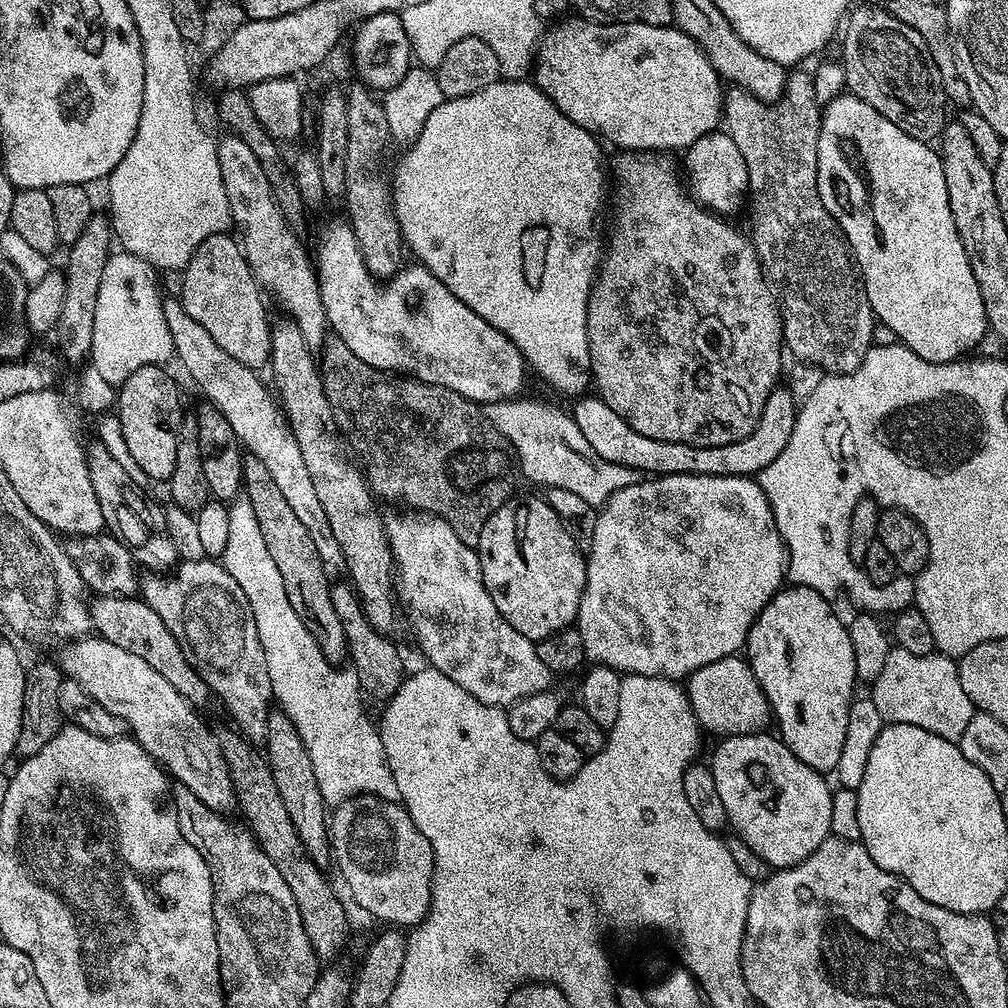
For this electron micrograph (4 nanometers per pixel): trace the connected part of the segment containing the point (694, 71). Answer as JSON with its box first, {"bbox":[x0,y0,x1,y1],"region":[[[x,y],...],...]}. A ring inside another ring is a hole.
{"bbox":[534,18,722,154],"region":[[[564,18],[553,23],[549,27],[553,28],[549,32],[547,29],[541,35],[534,61],[534,83],[536,87],[544,91],[546,98],[550,98],[550,102],[554,102],[554,106],[558,106],[558,110],[562,110],[562,114],[566,114],[566,118],[570,118],[570,122],[582,126],[601,141],[607,142],[609,140],[610,143],[617,144],[615,146],[617,149],[630,152],[659,152],[661,154],[675,153],[675,148],[687,150],[691,144],[698,142],[698,138],[702,138],[708,132],[717,131],[722,120],[722,91],[720,92],[722,81],[720,75],[714,70],[714,66],[706,58],[704,51],[698,46],[698,42],[694,42],[694,38],[690,38],[682,29],[675,26],[599,24],[583,18],[568,19]]]}

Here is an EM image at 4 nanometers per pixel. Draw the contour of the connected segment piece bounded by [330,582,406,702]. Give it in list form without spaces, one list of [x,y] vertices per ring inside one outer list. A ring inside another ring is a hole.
[[[333,583],[330,587],[330,602],[334,602],[334,610],[342,626],[348,629],[348,648],[350,664],[354,669],[356,677],[360,679],[360,687],[365,693],[368,692],[379,702],[391,700],[392,695],[400,689],[400,685],[406,679],[404,672],[404,660],[400,652],[391,644],[385,633],[374,630],[364,613],[364,607],[360,605],[360,598],[351,583]]]

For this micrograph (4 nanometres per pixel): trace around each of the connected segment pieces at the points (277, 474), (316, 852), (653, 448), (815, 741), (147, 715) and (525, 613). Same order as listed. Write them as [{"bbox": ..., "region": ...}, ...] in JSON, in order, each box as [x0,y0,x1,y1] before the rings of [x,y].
[{"bbox":[163,297,347,575],"region":[[[179,297],[163,299],[163,313],[170,329],[173,351],[177,361],[180,360],[197,386],[207,395],[209,403],[215,405],[220,413],[230,422],[231,429],[236,434],[237,441],[253,456],[265,463],[266,470],[277,483],[278,490],[285,495],[286,502],[294,510],[298,520],[310,532],[310,538],[317,547],[322,558],[324,571],[329,575],[343,575],[347,571],[345,555],[334,530],[323,511],[322,502],[315,493],[314,482],[303,461],[302,452],[297,439],[291,434],[291,429],[285,419],[282,419],[279,407],[274,402],[258,378],[259,373],[236,358],[231,358],[226,350],[214,341],[203,325],[186,314]]]},{"bbox":[262,710,334,869],"region":[[[273,710],[269,714],[262,752],[270,766],[270,774],[274,774],[274,782],[278,782],[278,794],[282,794],[290,822],[294,822],[294,830],[298,830],[298,838],[302,838],[302,846],[306,846],[306,854],[310,854],[320,869],[327,869],[327,864],[331,865],[334,860],[330,843],[330,812],[322,798],[322,790],[318,790],[318,778],[314,778],[310,754],[306,754],[306,742],[302,742],[298,726],[290,722],[286,713]]]},{"bbox":[570,386,798,477],"region":[[[777,386],[766,400],[766,406],[754,426],[754,430],[746,438],[726,446],[699,448],[682,442],[662,442],[654,438],[646,438],[646,434],[638,434],[638,430],[630,430],[606,402],[595,395],[588,394],[575,401],[576,409],[570,415],[575,420],[578,430],[590,446],[594,446],[594,454],[606,458],[606,462],[614,462],[618,466],[635,468],[637,473],[657,476],[747,476],[755,477],[782,450],[786,450],[786,442],[790,442],[790,434],[794,434],[794,422],[798,411],[798,401],[791,395],[787,387]]]},{"bbox":[746,586,858,774],"region":[[[784,586],[777,592],[775,598],[765,606],[758,614],[758,618],[752,624],[752,629],[748,632],[748,642],[746,645],[746,659],[752,665],[752,673],[758,678],[762,690],[768,699],[768,706],[772,709],[775,727],[778,735],[787,748],[792,750],[795,756],[806,766],[810,766],[821,774],[831,773],[838,766],[838,758],[842,754],[842,742],[846,742],[846,722],[848,721],[848,711],[854,699],[852,687],[858,684],[856,679],[856,667],[854,666],[854,646],[850,646],[850,634],[848,633],[845,621],[839,620],[832,613],[829,597],[818,594],[818,590],[807,588],[806,586]]]},{"bbox":[58,634,232,801],"region":[[[89,634],[81,639],[74,640],[63,645],[60,652],[58,665],[65,677],[77,680],[110,714],[118,714],[118,718],[126,718],[131,735],[145,750],[161,765],[166,766],[167,771],[173,777],[180,779],[183,787],[189,788],[199,800],[207,801],[208,796],[215,792],[232,792],[232,775],[226,766],[226,758],[222,758],[222,750],[217,733],[212,733],[206,725],[200,721],[200,716],[195,707],[188,703],[154,666],[149,666],[138,658],[138,654],[130,654],[130,650],[122,650],[122,646],[114,646],[114,642],[103,640],[99,634]]]},{"bbox":[478,496,588,642],"region":[[[524,496],[521,500],[509,498],[505,501],[490,514],[482,526],[478,551],[482,582],[490,598],[494,598],[494,606],[498,606],[502,618],[506,618],[506,622],[510,622],[510,626],[514,626],[518,634],[535,642],[558,630],[575,625],[586,586],[588,561],[580,545],[576,543],[569,525],[548,505],[547,499]]]}]

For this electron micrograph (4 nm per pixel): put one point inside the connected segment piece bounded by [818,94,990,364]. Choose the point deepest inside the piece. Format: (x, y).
(887, 192)

